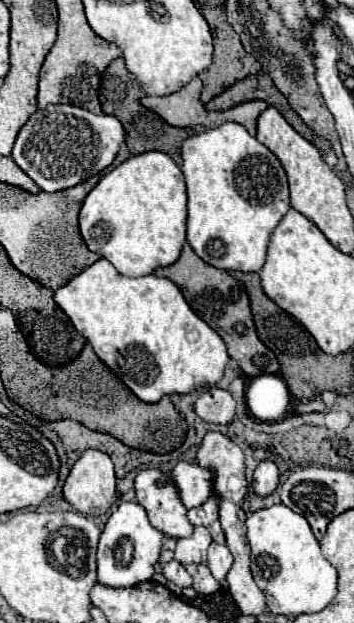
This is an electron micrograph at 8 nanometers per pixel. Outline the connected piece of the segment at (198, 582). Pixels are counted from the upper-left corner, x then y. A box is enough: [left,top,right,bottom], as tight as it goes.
[187,565,221,595]

